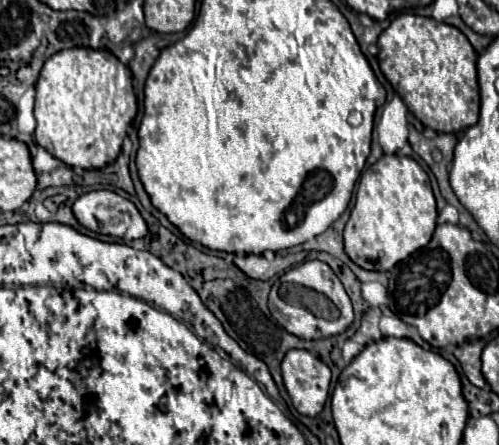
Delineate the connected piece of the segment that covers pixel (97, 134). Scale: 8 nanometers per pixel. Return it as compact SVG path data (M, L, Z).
M87 47L63 49L51 55L35 85L35 141L69 167L101 169L121 151L127 127L137 115L131 71L111 51Z

